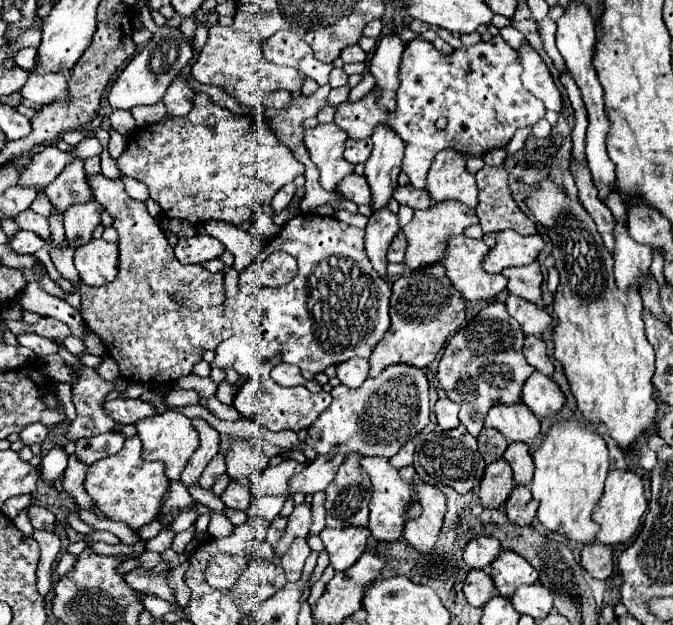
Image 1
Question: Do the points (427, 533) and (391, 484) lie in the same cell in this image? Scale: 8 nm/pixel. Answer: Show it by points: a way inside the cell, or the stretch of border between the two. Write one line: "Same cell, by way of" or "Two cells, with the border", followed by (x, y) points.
Two cells, with the border (403, 537), (403, 528), (405, 527), (405, 522), (409, 518), (420, 516), (420, 507), (418, 507), (418, 504), (411, 503), (413, 482)

